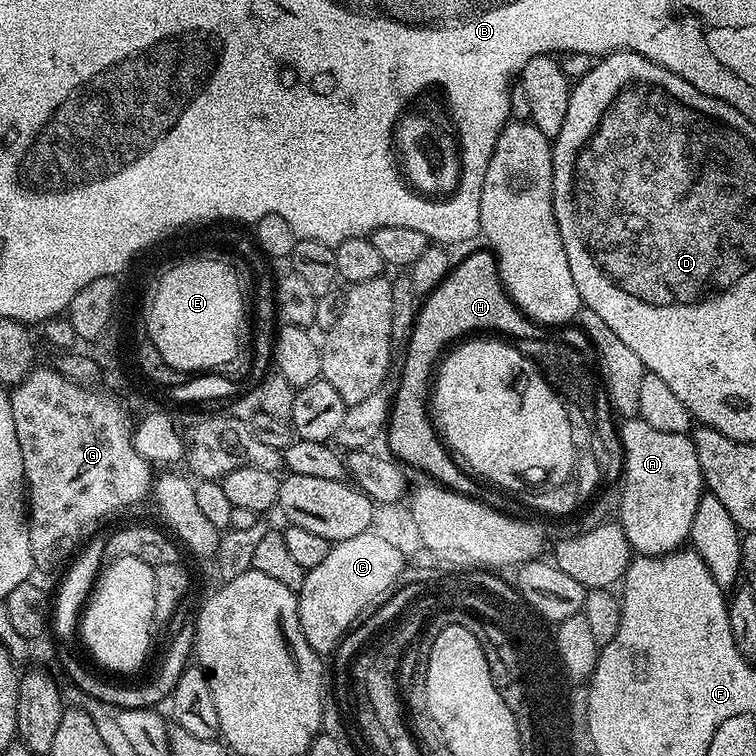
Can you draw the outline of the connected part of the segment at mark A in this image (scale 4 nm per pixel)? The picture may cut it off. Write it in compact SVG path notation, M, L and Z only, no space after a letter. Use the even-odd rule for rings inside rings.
M628 418L621 424L624 425L619 425L618 431L624 447L624 488L620 492L618 522L624 527L633 553L641 556L664 556L668 552L675 552L683 545L680 543L688 540L698 502L706 492L702 466L698 466L698 450L694 450L691 435L666 434L663 430L654 430L654 426L639 418Z

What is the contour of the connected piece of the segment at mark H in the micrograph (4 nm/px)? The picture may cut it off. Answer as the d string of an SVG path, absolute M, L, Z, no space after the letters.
M483 251L468 255L461 264L459 261L452 271L449 272L448 277L434 291L427 293L423 297L424 305L418 308L418 311L415 313L413 330L409 336L408 345L402 352L402 355L404 355L404 365L400 368L400 385L394 388L394 395L391 399L391 412L388 415L386 429L386 441L388 440L389 448L387 451L401 465L407 466L409 469L412 467L417 468L420 472L425 472L428 475L425 477L429 481L439 484L442 488L447 488L449 492L456 492L459 496L471 496L473 498L483 497L485 485L477 482L461 467L457 457L446 447L433 417L430 415L430 389L434 384L434 373L437 371L438 361L449 345L459 341L461 338L467 337L469 334L499 334L501 337L511 338L516 342L523 342L539 337L542 332L541 325L531 320L512 301L512 297L509 296L504 288L504 283L500 277L500 268L496 265L495 255L491 251Z

